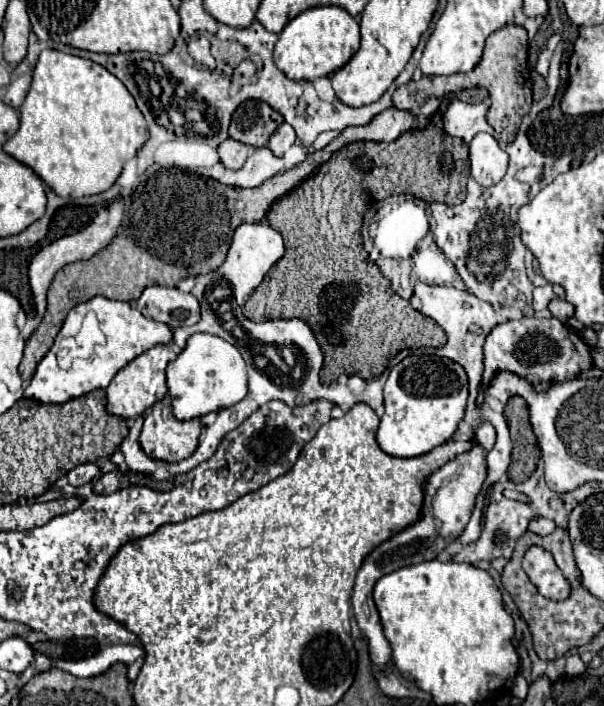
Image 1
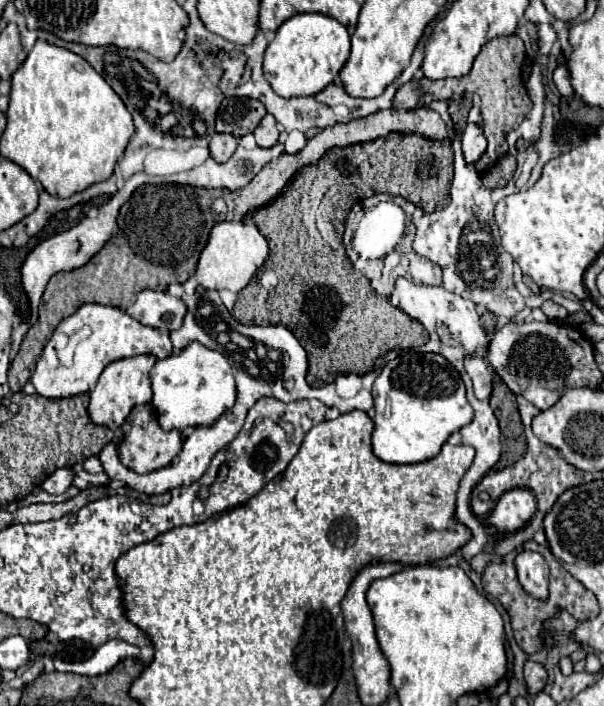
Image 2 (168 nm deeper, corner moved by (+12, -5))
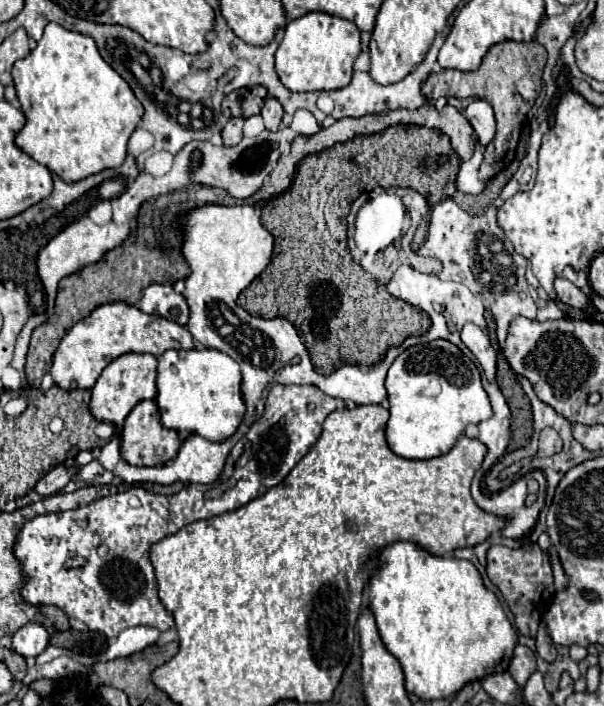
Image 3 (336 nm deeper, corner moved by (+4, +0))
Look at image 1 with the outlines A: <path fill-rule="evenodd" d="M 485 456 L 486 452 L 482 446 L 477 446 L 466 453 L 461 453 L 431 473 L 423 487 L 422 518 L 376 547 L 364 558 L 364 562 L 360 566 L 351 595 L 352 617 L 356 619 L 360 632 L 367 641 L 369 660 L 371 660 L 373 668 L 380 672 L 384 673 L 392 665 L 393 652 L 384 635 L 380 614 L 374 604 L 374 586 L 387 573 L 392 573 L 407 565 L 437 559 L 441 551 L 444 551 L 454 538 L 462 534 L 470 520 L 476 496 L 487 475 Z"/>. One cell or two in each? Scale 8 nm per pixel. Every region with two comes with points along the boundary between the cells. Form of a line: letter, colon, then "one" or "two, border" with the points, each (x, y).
A: one

